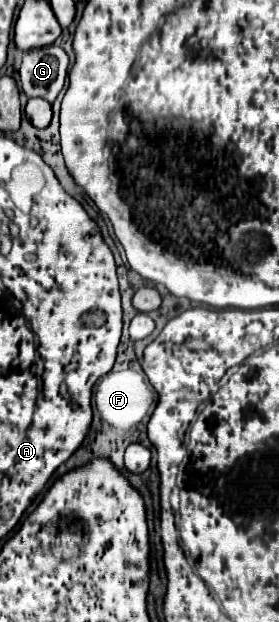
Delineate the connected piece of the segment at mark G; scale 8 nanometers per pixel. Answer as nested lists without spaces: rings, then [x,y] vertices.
[[[52,44],[26,52],[20,66],[20,84],[28,98],[44,98],[50,104],[60,94],[68,74],[68,54]]]

